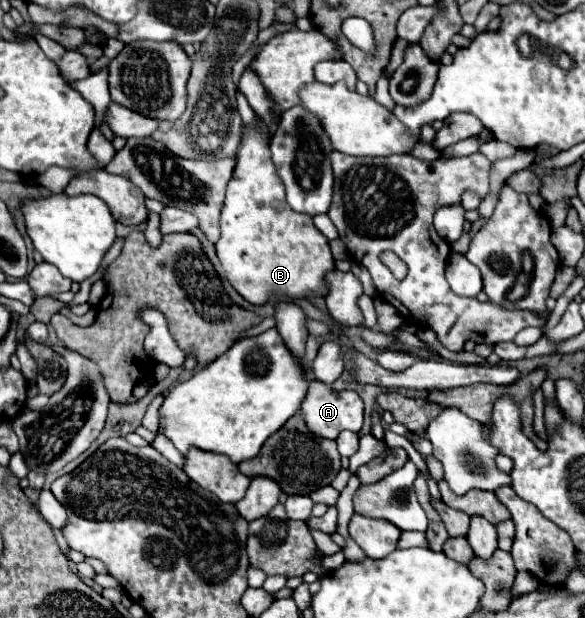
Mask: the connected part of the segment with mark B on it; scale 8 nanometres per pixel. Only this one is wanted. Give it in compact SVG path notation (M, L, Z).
M257 116L257 128L245 126L243 128L243 140L237 150L237 166L233 172L233 178L227 186L227 198L221 212L221 236L215 244L217 258L223 266L223 278L229 280L229 284L253 306L263 306L269 302L271 296L281 296L283 300L303 300L311 296L327 296L327 282L325 274L335 270L335 260L331 256L329 240L315 228L313 218L307 214L293 212L291 206L287 206L283 182L279 182L279 176L275 174L275 166L271 166L271 154L267 150L269 146L269 128L265 122Z

